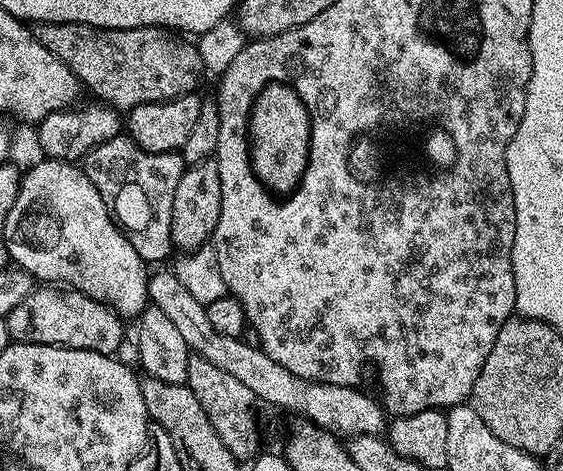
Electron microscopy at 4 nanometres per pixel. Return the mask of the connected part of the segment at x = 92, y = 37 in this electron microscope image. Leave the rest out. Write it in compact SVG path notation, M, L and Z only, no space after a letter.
M41 23L34 28L35 39L57 57L77 76L80 84L92 91L96 100L116 109L130 109L142 103L169 101L192 94L205 72L201 65L198 46L178 43L174 34L158 27L134 27L133 29L105 29L90 27L84 23Z

